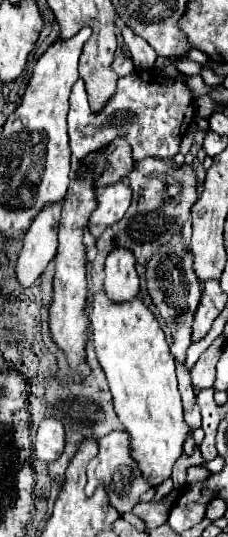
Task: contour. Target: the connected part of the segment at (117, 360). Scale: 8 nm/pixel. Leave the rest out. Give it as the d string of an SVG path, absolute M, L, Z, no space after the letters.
M114 248L106 258L104 272L106 294L100 290L92 296L92 344L98 362L106 372L110 392L114 396L114 410L130 434L132 456L138 462L142 474L146 474L148 482L158 486L170 476L190 430L182 418L180 392L176 386L176 360L170 354L170 346L158 318L138 294L140 278L136 274L134 254L126 248Z

